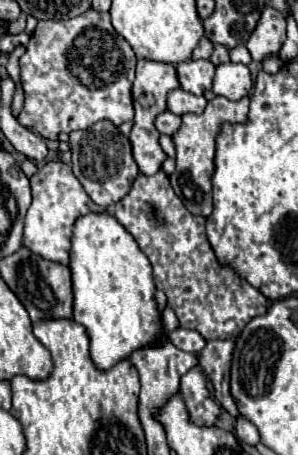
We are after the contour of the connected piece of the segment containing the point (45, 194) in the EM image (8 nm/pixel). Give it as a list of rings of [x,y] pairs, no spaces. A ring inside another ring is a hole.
[[[61,161],[45,163],[29,179],[29,183],[31,183],[31,193],[33,193],[33,203],[29,205],[27,217],[25,217],[23,245],[49,261],[67,265],[69,251],[71,251],[71,229],[73,229],[75,219],[79,215],[87,215],[91,211],[103,211],[103,209],[91,203],[91,199],[87,199],[87,193],[83,191],[83,187],[79,187],[79,181],[75,179],[71,167]]]

